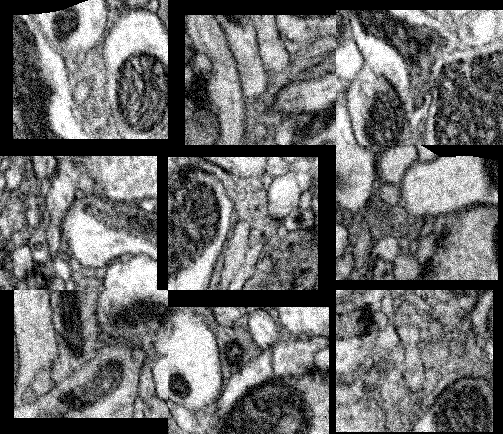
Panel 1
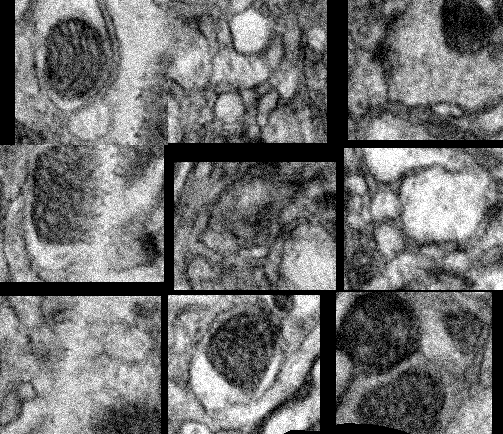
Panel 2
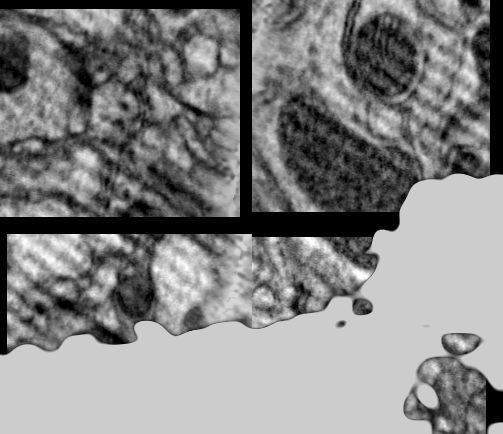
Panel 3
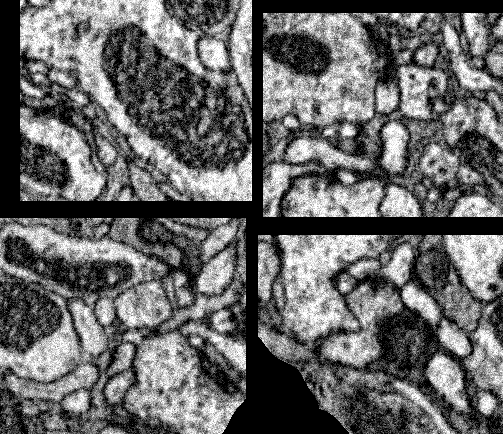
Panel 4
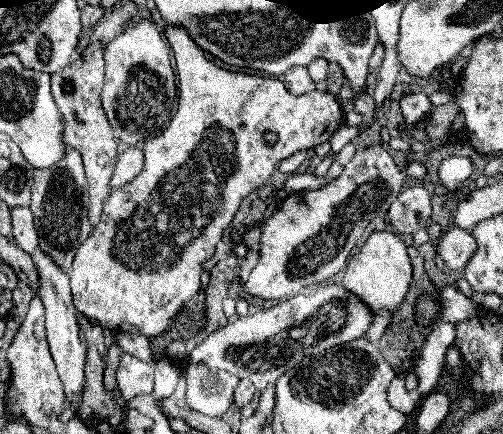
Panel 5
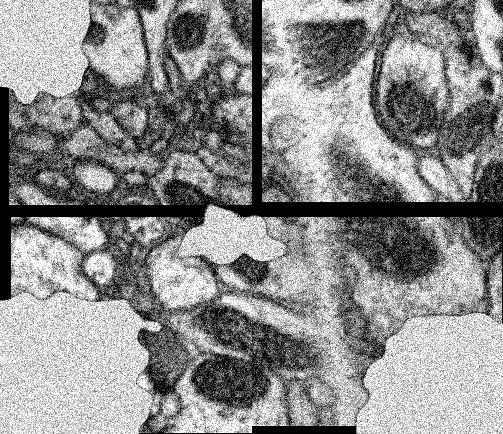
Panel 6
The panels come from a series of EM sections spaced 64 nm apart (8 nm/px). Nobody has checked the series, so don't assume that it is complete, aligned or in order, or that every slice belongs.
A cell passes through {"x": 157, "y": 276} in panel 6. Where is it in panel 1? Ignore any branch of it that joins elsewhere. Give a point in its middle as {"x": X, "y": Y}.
{"x": 189, "y": 368}

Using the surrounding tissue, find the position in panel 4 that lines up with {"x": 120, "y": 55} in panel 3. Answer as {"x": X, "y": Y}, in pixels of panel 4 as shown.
{"x": 425, "y": 32}

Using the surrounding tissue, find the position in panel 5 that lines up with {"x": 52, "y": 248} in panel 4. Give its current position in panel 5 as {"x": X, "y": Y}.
{"x": 290, "y": 321}

